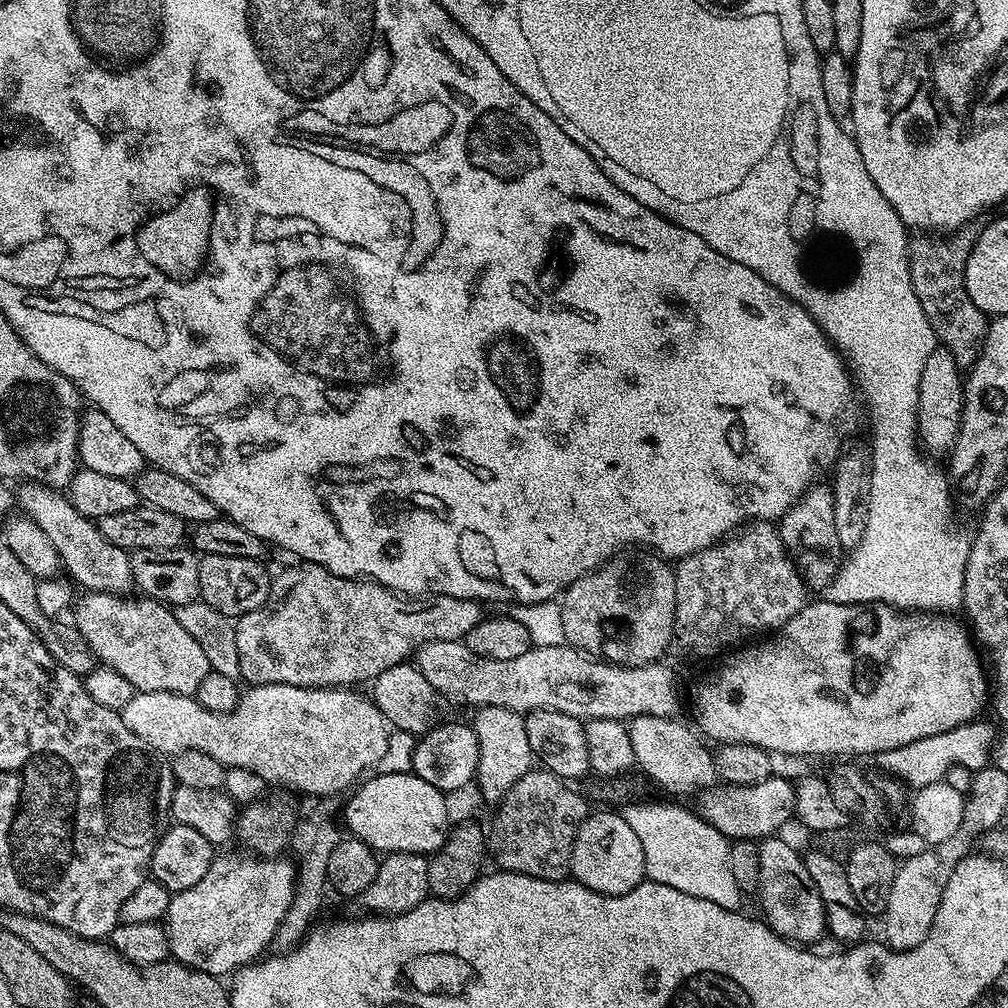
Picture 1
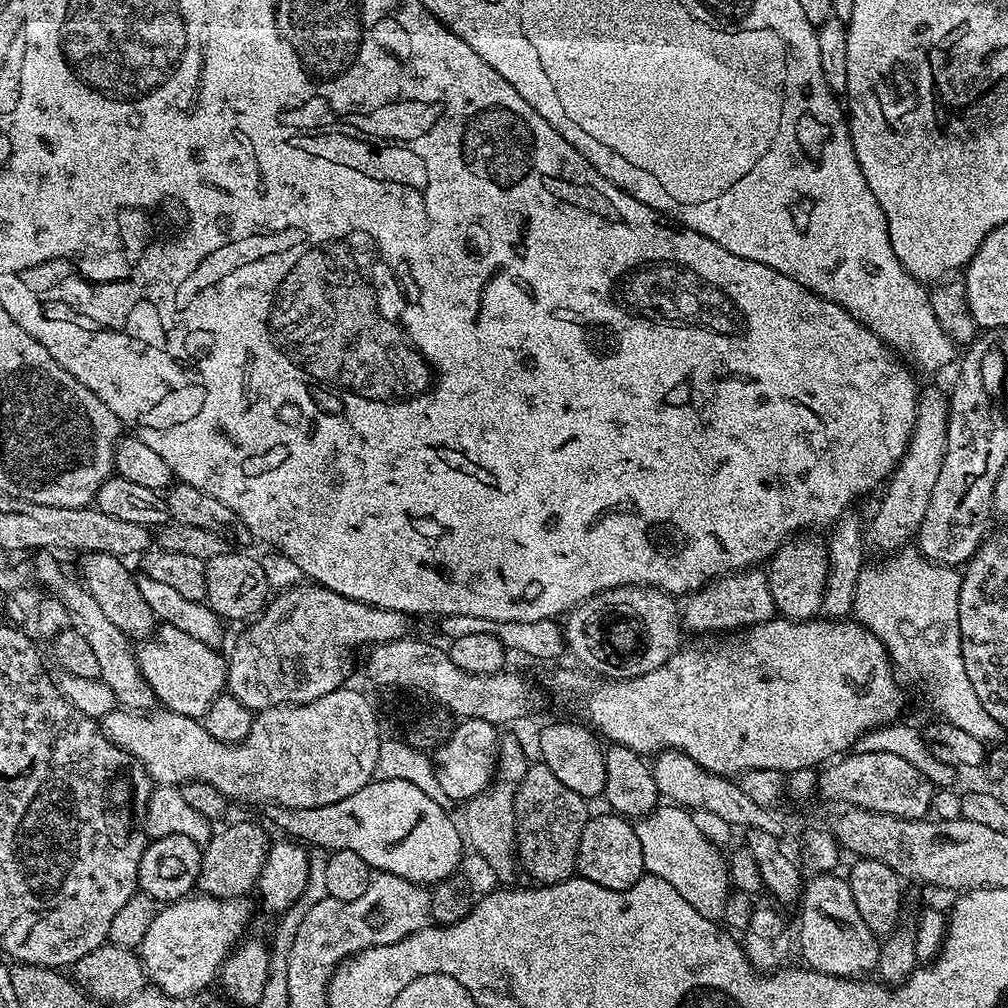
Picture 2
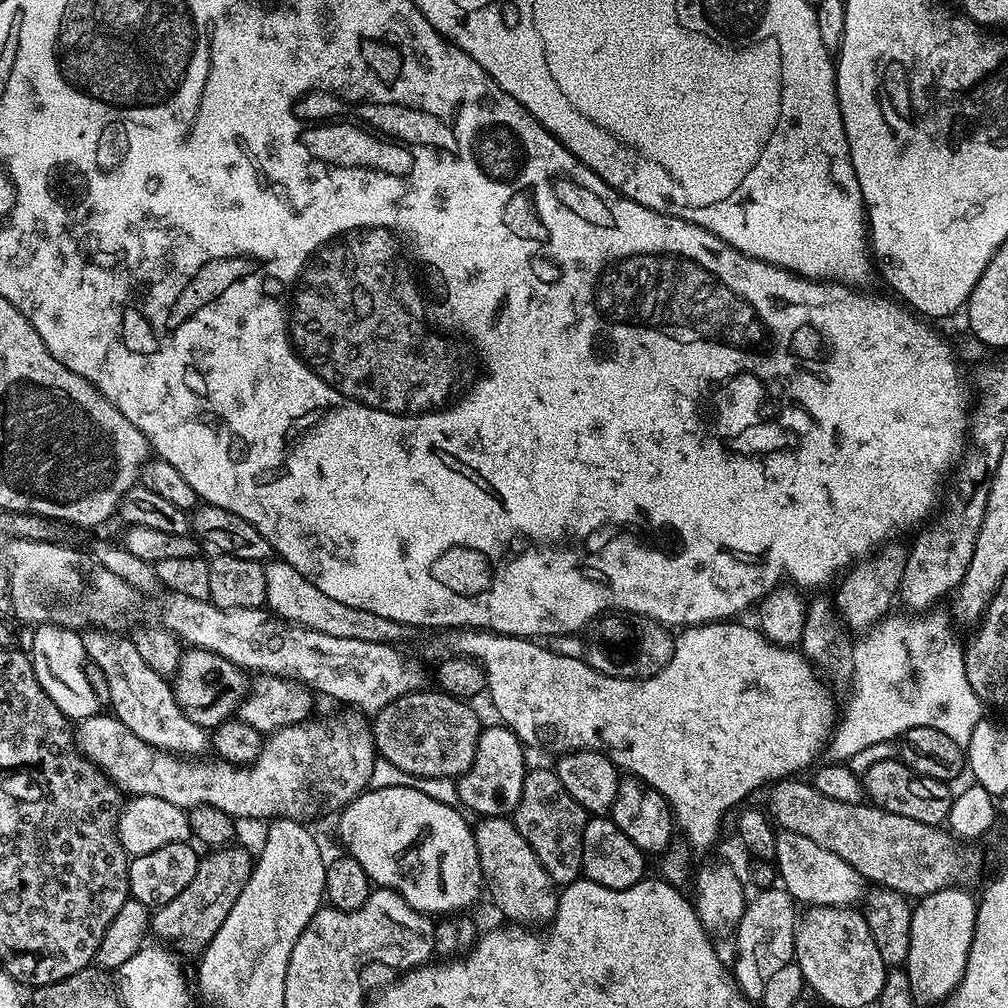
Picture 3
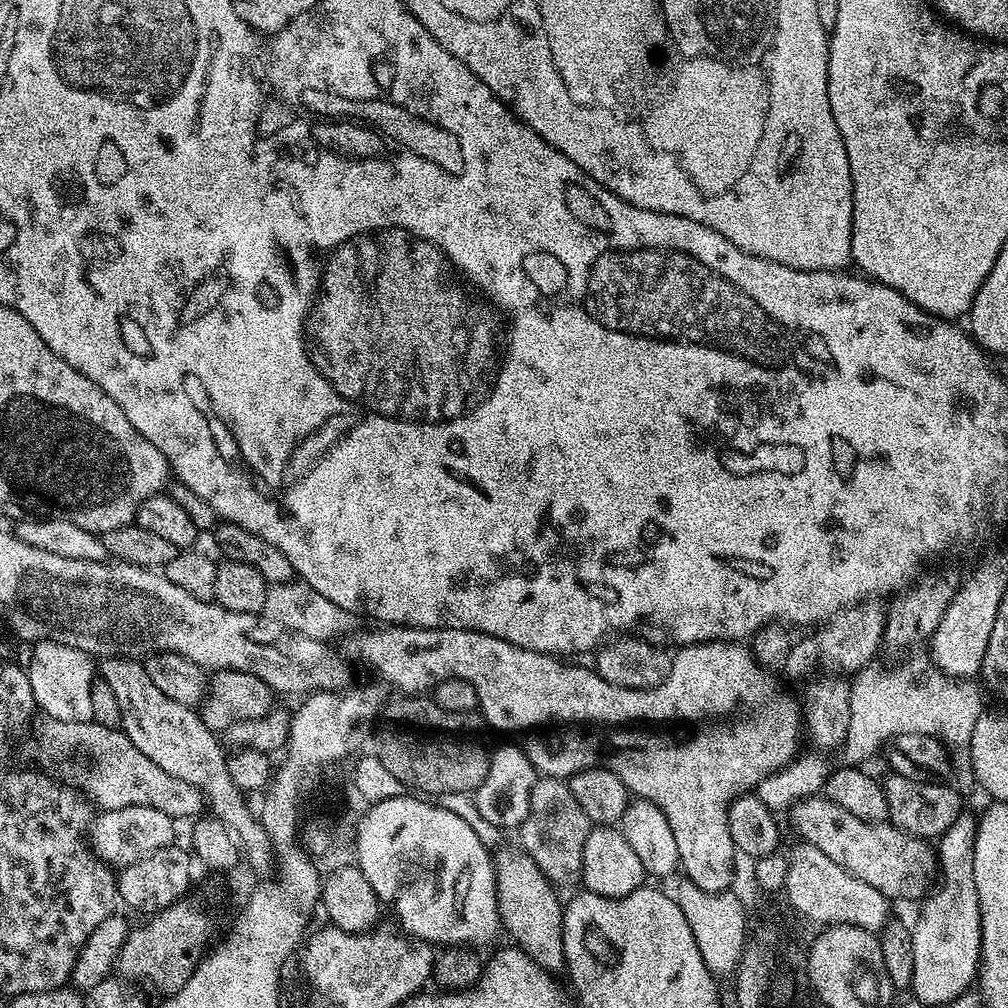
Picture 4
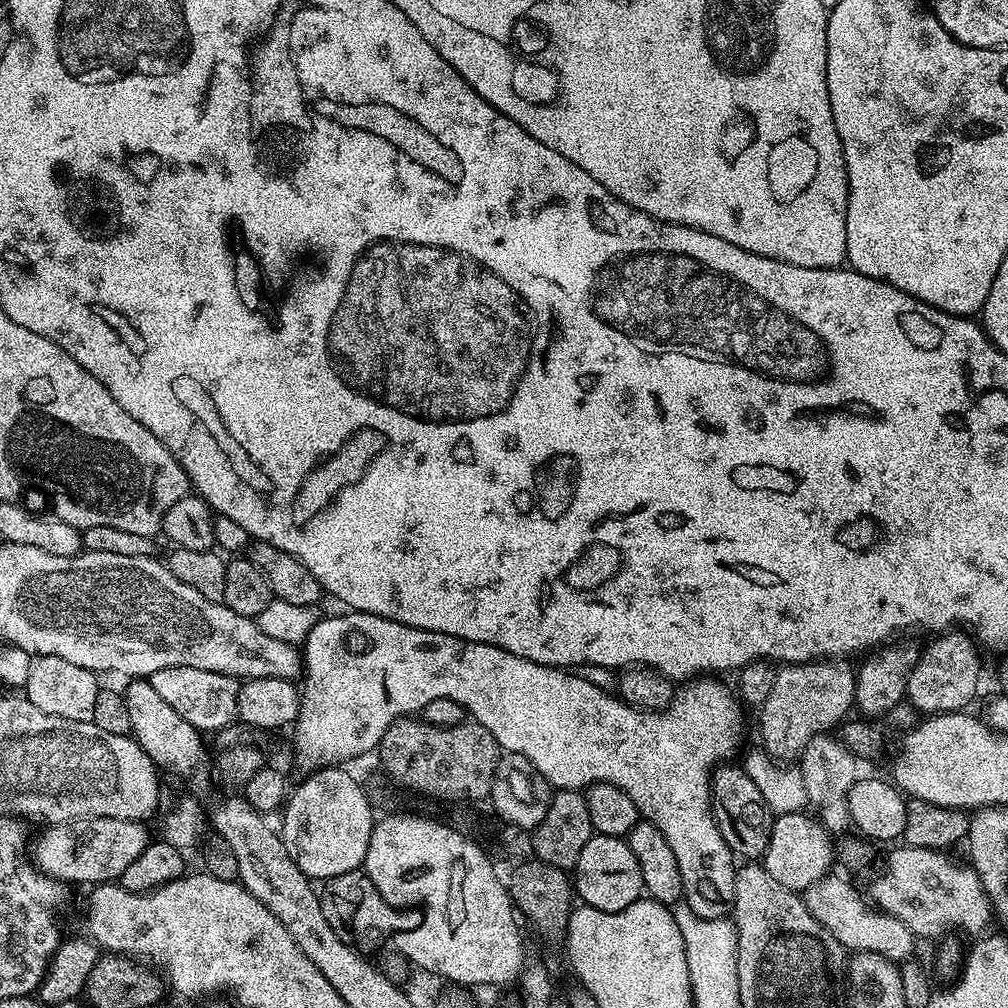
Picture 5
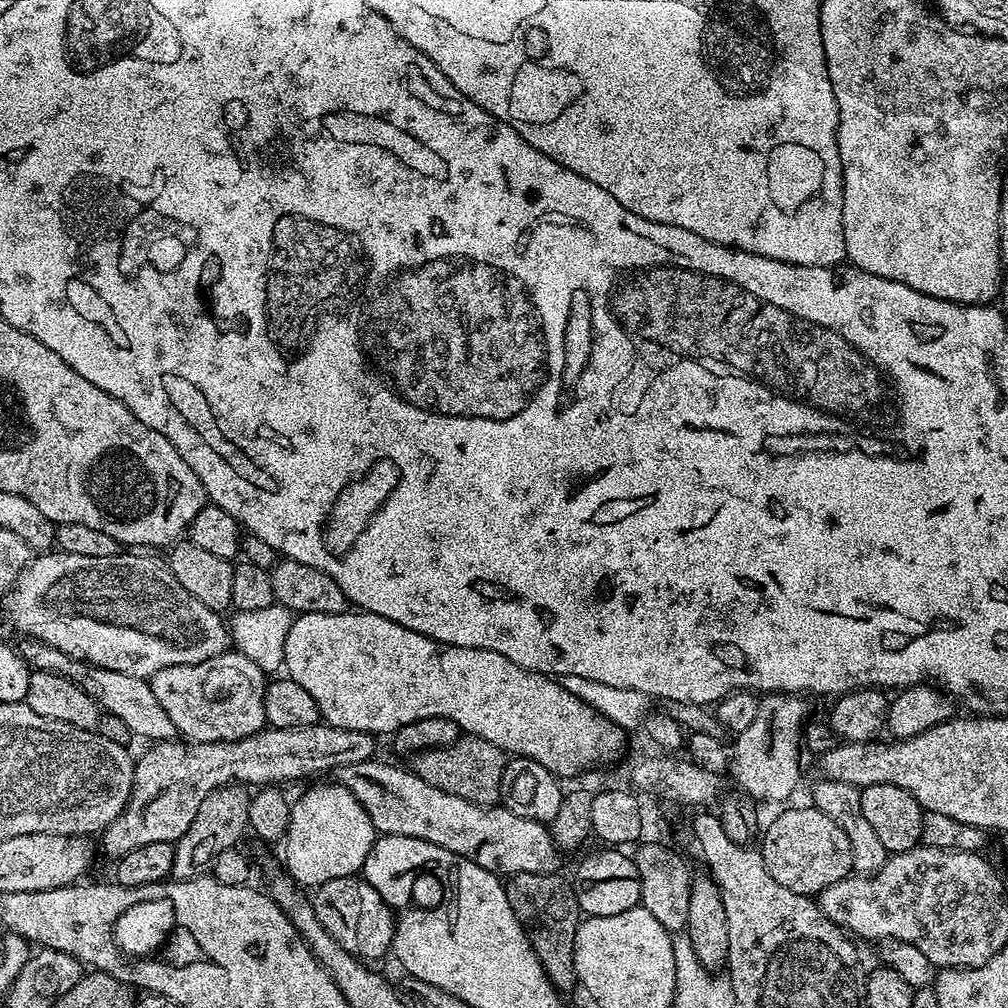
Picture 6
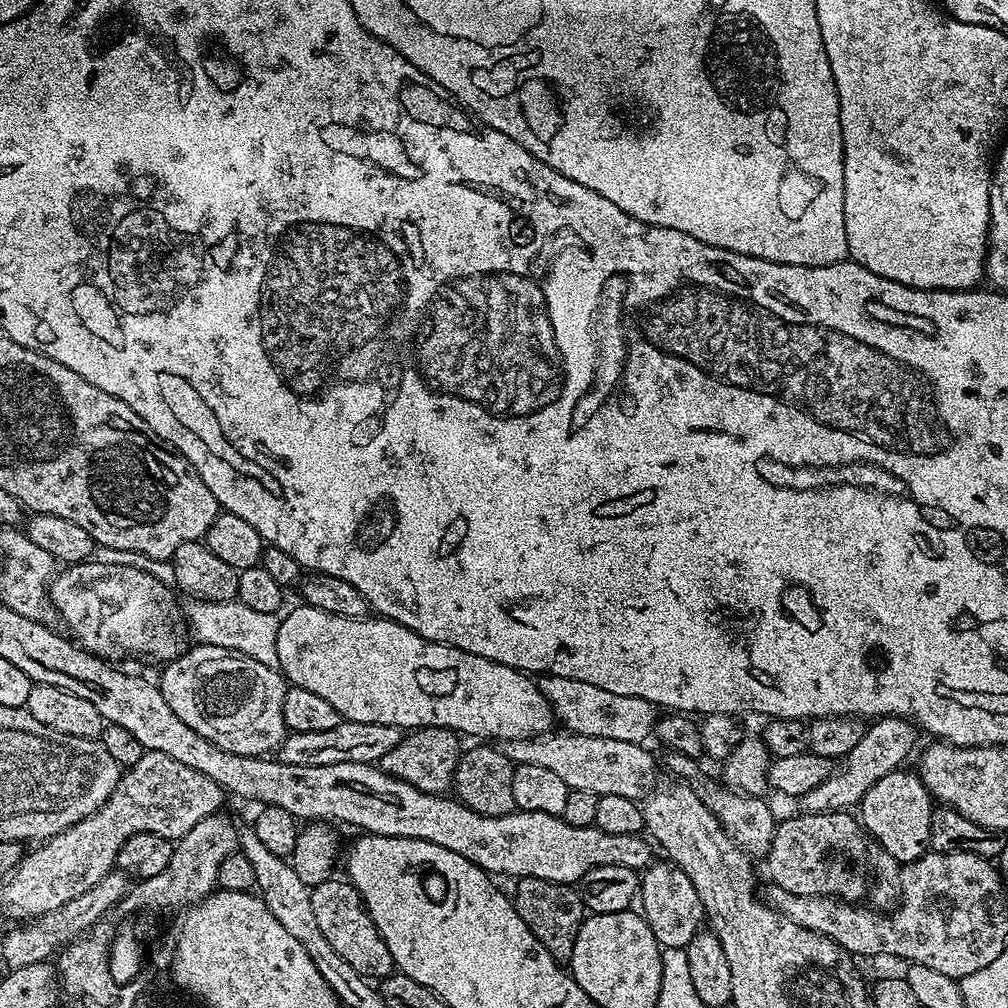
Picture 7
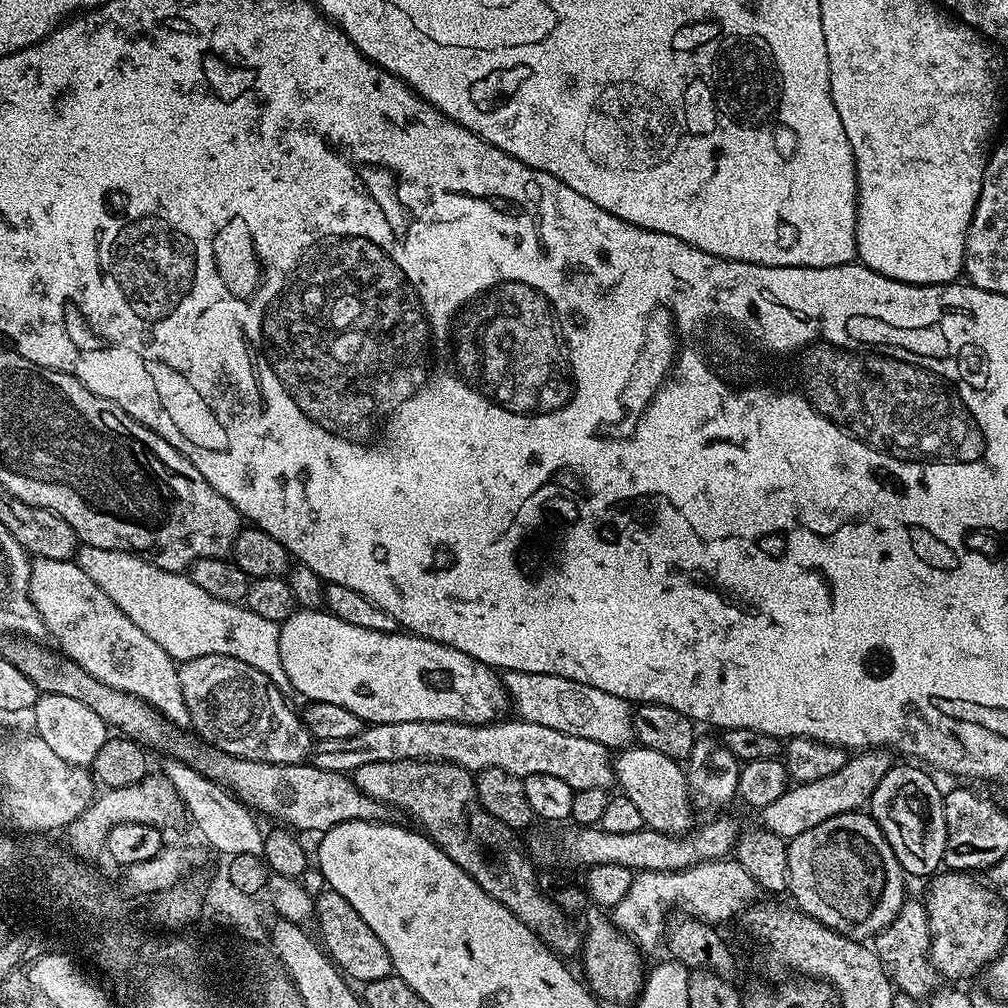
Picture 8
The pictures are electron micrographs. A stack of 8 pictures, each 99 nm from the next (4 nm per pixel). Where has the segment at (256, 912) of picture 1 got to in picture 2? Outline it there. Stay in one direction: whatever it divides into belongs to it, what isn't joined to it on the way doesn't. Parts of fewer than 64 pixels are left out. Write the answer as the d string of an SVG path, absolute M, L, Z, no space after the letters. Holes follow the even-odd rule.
M189 894L183 900L165 903L159 909L146 930L146 938L142 938L138 954L144 961L144 971L147 979L159 991L168 996L194 996L205 991L204 988L212 979L221 975L224 961L232 955L234 949L241 943L244 931L248 928L248 919L252 916L252 904L244 896L235 896L223 900L217 896Z

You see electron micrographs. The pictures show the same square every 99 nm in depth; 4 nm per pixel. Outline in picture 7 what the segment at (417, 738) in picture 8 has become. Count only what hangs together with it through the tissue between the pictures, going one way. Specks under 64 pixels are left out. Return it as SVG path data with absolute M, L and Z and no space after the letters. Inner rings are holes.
M344 720L334 730L322 730L311 734L288 732L280 743L278 758L290 766L330 766L338 762L376 764L382 754L394 750L402 738L398 726L386 726L382 722L354 722ZM549 730L543 736L528 740L510 740L502 751L513 765L543 766L558 774L569 790L590 790L595 796L619 794L621 798L643 801L657 787L656 760L647 752L645 745L622 742L613 738L577 736L567 730Z

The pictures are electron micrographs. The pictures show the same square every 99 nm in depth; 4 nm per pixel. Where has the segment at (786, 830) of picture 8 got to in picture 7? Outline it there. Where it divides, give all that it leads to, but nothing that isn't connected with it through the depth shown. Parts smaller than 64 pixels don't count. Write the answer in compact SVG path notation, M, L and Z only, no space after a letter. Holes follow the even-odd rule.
M882 716L873 719L867 725L862 734L862 742L850 750L839 766L814 790L810 790L805 796L799 797L798 804L801 804L803 811L807 812L843 812L852 810L860 803L860 799L878 782L878 778L886 778L886 774L897 771L900 764L912 751L915 753L916 732L918 728L911 720L904 720L901 716Z

